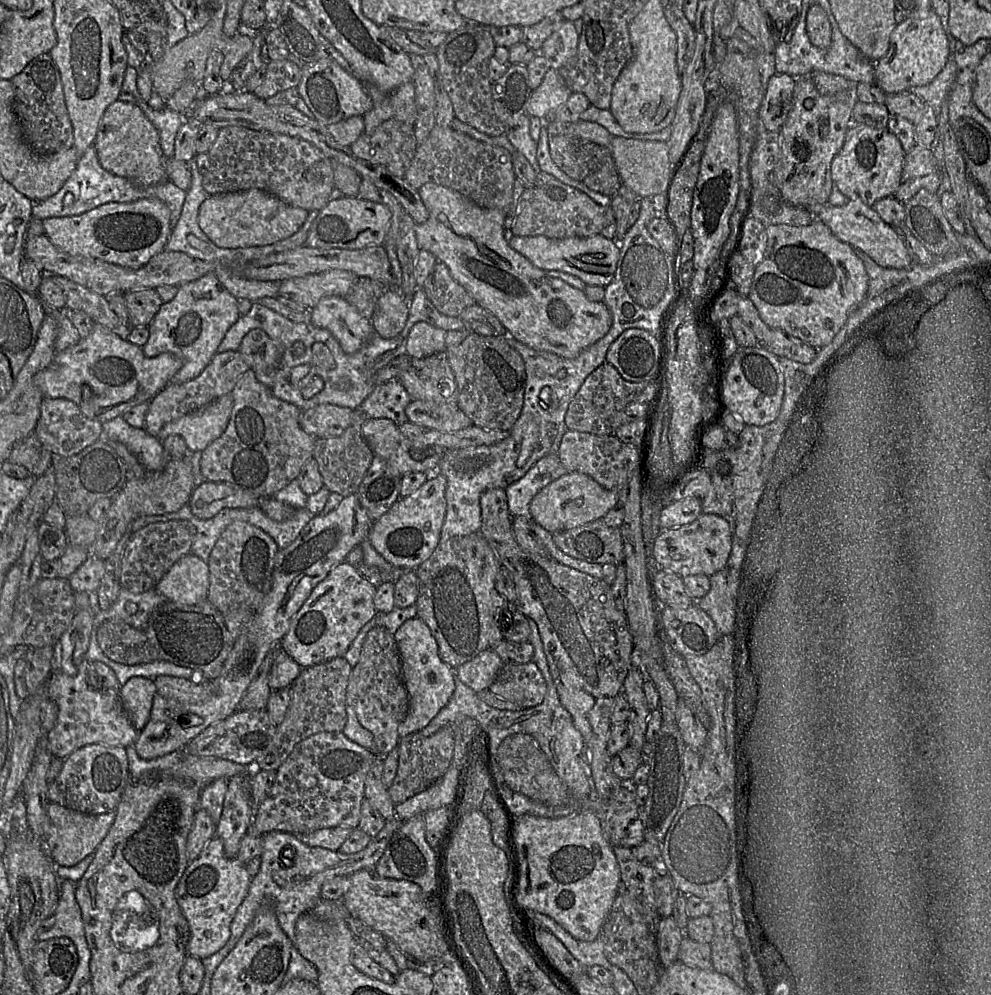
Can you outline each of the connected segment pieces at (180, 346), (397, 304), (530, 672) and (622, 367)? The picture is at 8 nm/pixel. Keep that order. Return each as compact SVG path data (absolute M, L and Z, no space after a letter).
M214 273L178 286L175 298L163 303L148 326L149 339L141 347L145 356L151 358L170 352L183 361L183 366L171 382L184 383L198 377L222 342L227 331L240 317L238 300L217 279Z
M387 288L370 318L374 333L384 339L396 337L404 329L408 314L408 299L399 290Z
M531 661L522 664L504 664L488 690L526 709L541 704L547 689L547 683L540 669Z
M643 329L625 330L609 347L605 362L629 382L652 381L660 378L663 361L660 339Z

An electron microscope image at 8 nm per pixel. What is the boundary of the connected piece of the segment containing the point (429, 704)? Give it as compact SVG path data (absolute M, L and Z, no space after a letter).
M420 618L405 621L394 633L402 663L402 680L409 694L409 711L400 724L400 738L425 728L449 702L456 684L454 669L442 661L435 637L429 626Z

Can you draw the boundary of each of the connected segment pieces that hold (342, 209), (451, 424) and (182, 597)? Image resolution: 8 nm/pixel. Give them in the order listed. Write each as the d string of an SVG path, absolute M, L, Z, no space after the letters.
M341 196L331 199L322 208L308 232L304 246L320 249L362 249L384 244L390 226L391 211L383 204L358 197Z
M414 400L406 407L405 413L408 422L424 430L451 433L473 426L456 404Z
M192 554L175 562L154 588L166 600L185 605L206 600L208 589L208 564Z

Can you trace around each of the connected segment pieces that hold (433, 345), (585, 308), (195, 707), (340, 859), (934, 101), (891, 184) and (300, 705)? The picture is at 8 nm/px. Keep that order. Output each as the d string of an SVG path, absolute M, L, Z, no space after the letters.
M425 322L415 324L408 335L406 355L414 359L423 359L445 352L447 332Z
M426 183L417 191L429 213L426 222L415 225L419 248L430 252L444 263L453 279L467 291L475 303L500 321L508 336L535 350L574 359L607 334L612 325L612 317L604 303L590 301L583 291L549 276L546 271L534 266L509 246L504 237L504 211L481 208L459 192L435 183Z
M349 495L344 497L333 511L326 515L316 515L302 529L295 541L279 550L274 561L270 592L260 609L254 613L250 623L236 640L220 675L216 679L210 680L215 684L215 694L208 700L195 704L183 703L173 698L167 699L156 694L153 700L150 719L144 728L139 731L134 743L139 756L151 760L172 752L184 750L188 743L207 727L236 712L246 689L259 674L264 660L273 649L280 646L282 639L289 630L292 618L303 606L313 589L328 576L330 571L335 566L343 563L352 549L367 540L372 524L373 520L361 506L357 496Z
M397 817L387 821L386 825L377 835L372 837L370 843L363 850L352 854L309 846L302 842L298 835L290 832L274 830L264 834L259 872L251 878L248 894L239 906L231 923L229 940L215 954L202 960L205 972L207 961L219 954L231 941L235 942L240 939L264 902L274 904L279 925L290 941L294 941L297 920L302 914L310 912L321 897L320 892L323 883L334 876L349 876L362 869L373 869L383 855L390 838L402 824L403 821Z
M950 54L944 68L929 84L913 87L910 91L929 104L938 118L943 104L948 102L956 76L957 64L953 54Z
M853 123L848 129L840 152L831 163L831 177L834 187L849 200L860 200L868 206L874 206L879 199L893 196L899 187L906 152L899 139L890 131L877 129L864 124Z
M344 657L309 668L303 668L296 681L290 686L291 700L284 720L276 726L276 733L271 747L259 757L251 768L253 770L277 770L288 758L294 747L302 740L319 732L342 732L347 722L346 691L353 667Z

